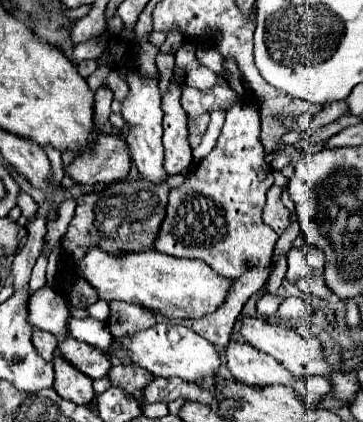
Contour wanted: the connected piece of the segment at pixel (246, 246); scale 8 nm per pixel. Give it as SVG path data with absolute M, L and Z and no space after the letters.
M242 99L234 103L230 111L226 111L226 121L216 147L196 165L196 171L190 175L190 179L186 179L180 187L170 189L166 219L162 221L158 239L154 241L154 249L172 257L204 261L218 275L230 279L242 275L248 265L268 265L278 241L278 235L262 221L266 191L272 187L272 183L272 169L264 161L264 147L260 143L260 115L252 101Z

